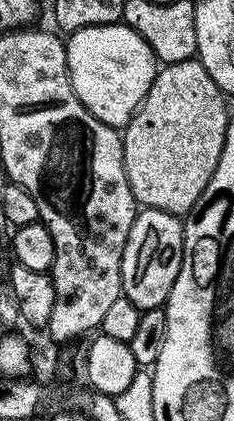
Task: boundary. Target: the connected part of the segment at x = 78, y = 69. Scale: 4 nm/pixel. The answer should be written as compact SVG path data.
M91 26L75 30L66 42L68 71L78 100L102 124L123 128L136 114L150 84L156 78L158 63L150 44L130 27Z

